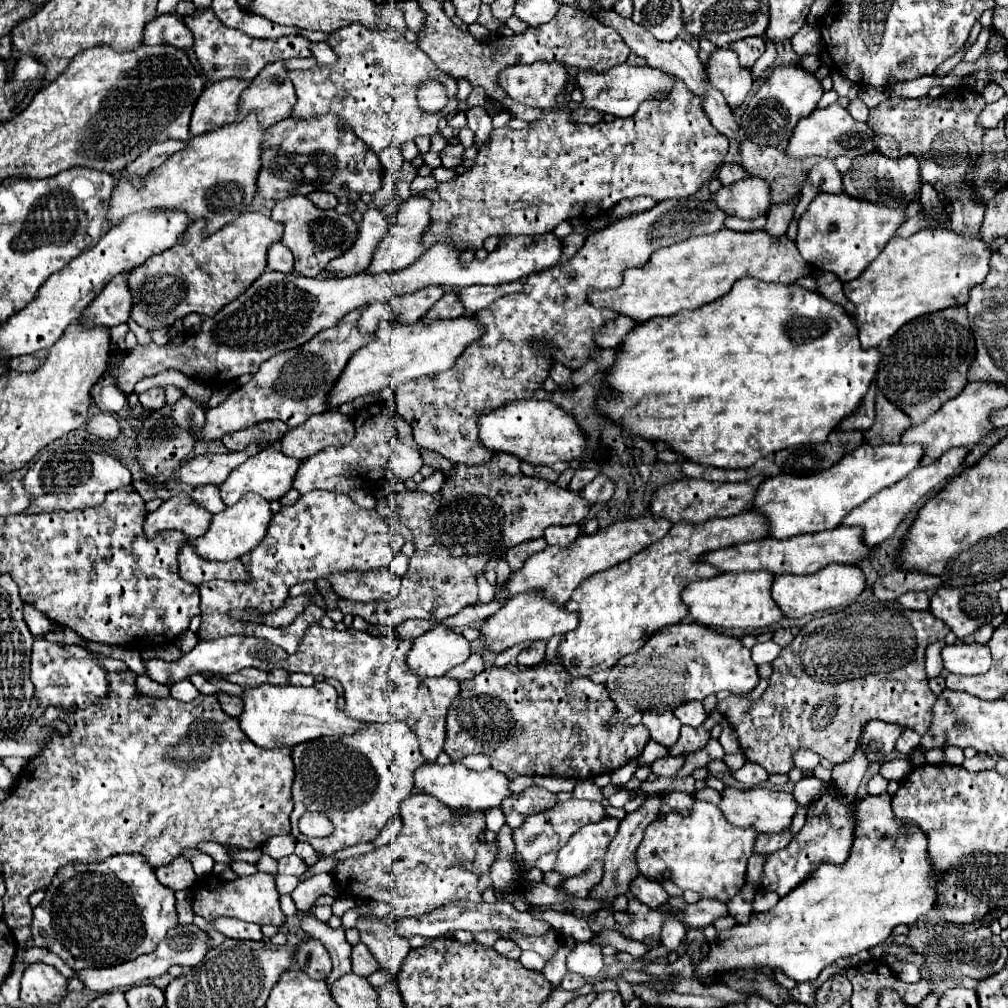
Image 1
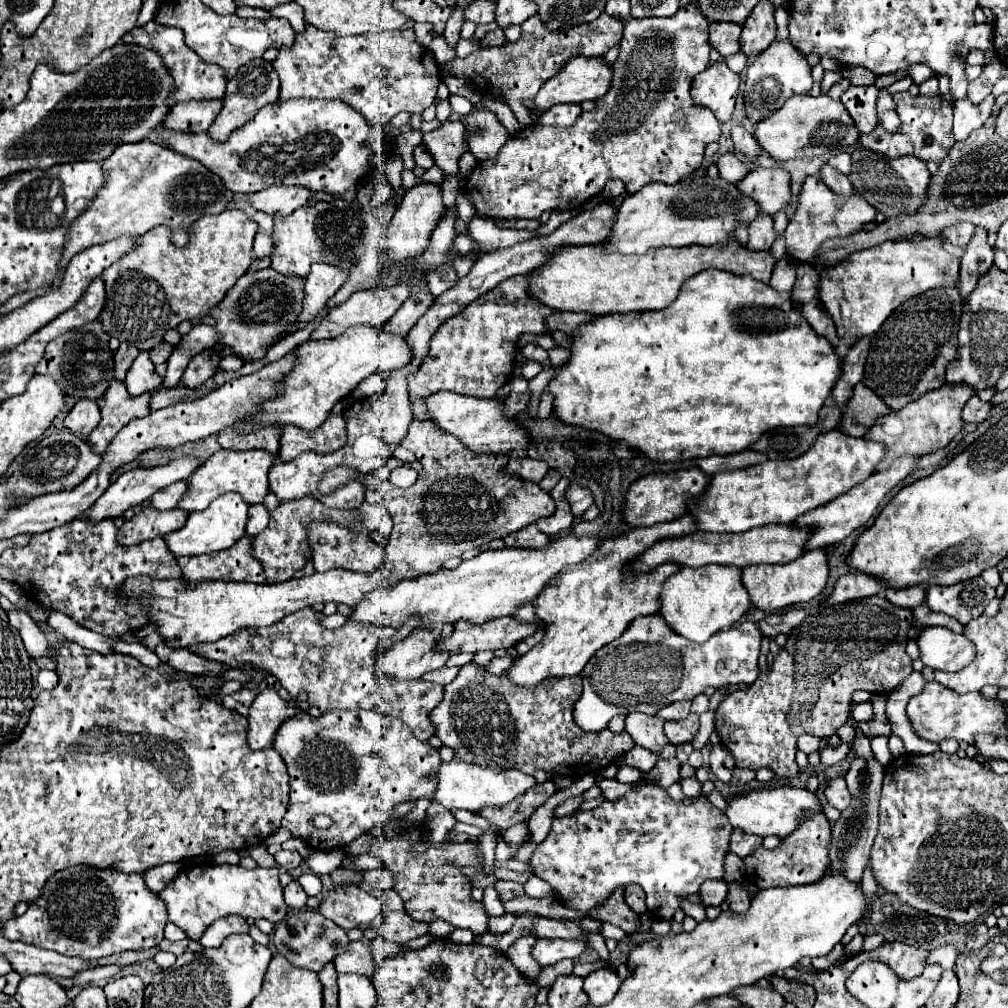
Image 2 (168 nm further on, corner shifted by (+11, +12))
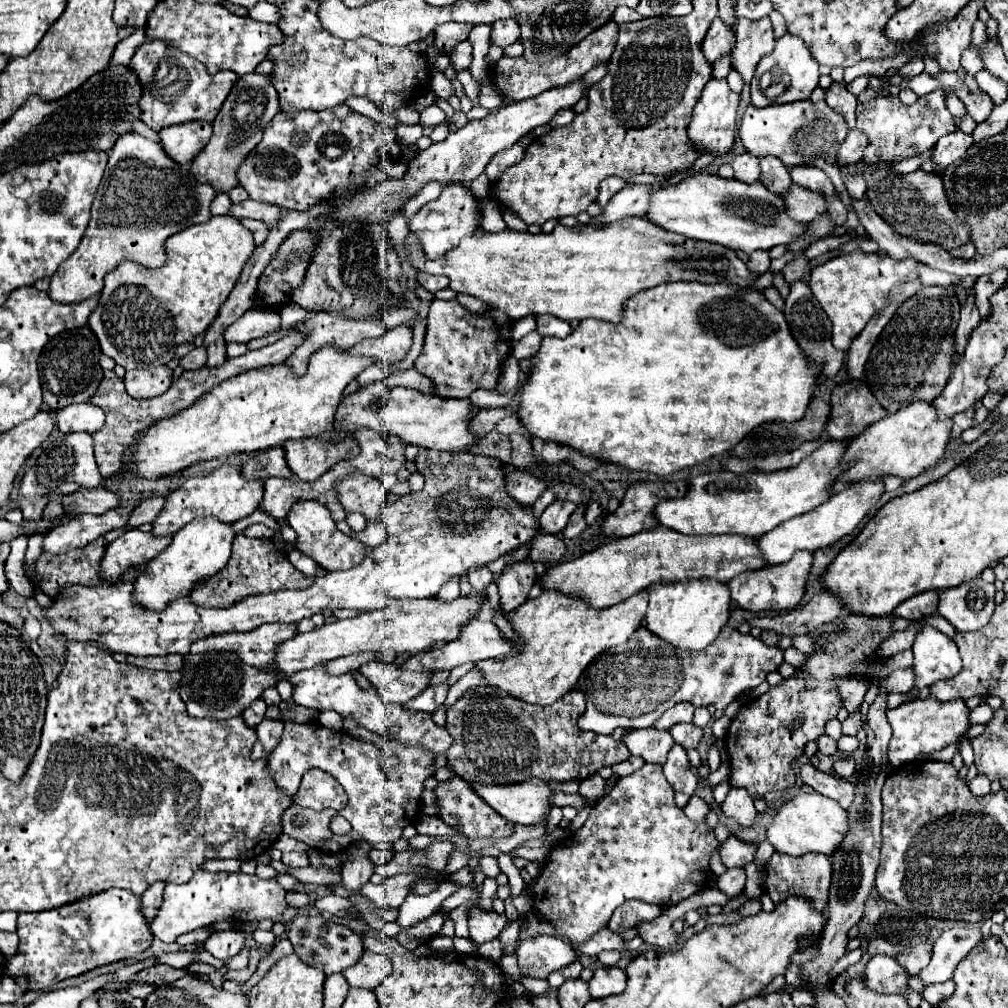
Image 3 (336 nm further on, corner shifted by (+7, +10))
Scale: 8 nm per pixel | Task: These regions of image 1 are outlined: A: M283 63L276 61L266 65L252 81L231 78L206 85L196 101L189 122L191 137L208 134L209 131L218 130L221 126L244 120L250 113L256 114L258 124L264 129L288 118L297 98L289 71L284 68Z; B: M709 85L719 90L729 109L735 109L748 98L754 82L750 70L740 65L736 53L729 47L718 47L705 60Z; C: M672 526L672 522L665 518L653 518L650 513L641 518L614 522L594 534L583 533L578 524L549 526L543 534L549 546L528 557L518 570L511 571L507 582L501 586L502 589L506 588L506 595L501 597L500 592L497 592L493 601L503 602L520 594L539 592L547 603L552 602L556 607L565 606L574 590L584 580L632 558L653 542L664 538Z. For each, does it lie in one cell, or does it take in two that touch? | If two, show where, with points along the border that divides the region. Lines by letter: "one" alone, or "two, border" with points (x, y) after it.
A: two, border (249, 81), (239, 96), (236, 120)
B: one
C: two, border (582, 532), (574, 541), (565, 546), (549, 545)

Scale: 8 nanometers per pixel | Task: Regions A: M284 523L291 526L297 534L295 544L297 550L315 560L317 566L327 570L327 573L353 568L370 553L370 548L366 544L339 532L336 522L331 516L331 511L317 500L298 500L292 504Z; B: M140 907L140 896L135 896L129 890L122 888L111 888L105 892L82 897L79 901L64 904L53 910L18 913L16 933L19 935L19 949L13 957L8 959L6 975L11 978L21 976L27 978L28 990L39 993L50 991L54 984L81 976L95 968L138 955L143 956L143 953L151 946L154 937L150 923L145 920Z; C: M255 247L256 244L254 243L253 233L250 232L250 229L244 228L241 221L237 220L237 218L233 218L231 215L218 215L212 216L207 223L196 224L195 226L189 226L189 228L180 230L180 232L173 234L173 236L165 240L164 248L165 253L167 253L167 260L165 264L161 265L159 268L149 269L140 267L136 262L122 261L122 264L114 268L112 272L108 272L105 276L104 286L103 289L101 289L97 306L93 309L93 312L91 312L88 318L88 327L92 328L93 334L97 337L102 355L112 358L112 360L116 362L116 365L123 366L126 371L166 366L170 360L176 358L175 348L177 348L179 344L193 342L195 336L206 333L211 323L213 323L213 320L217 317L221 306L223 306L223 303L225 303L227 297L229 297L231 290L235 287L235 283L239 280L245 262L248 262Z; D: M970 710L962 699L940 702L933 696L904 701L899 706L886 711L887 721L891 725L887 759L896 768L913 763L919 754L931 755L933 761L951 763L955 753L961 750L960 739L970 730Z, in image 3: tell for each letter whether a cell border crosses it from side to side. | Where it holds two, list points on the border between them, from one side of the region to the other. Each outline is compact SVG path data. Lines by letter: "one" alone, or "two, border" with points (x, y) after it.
A: one
B: one
C: one
D: two, border (959, 743), (949, 743), (931, 755)

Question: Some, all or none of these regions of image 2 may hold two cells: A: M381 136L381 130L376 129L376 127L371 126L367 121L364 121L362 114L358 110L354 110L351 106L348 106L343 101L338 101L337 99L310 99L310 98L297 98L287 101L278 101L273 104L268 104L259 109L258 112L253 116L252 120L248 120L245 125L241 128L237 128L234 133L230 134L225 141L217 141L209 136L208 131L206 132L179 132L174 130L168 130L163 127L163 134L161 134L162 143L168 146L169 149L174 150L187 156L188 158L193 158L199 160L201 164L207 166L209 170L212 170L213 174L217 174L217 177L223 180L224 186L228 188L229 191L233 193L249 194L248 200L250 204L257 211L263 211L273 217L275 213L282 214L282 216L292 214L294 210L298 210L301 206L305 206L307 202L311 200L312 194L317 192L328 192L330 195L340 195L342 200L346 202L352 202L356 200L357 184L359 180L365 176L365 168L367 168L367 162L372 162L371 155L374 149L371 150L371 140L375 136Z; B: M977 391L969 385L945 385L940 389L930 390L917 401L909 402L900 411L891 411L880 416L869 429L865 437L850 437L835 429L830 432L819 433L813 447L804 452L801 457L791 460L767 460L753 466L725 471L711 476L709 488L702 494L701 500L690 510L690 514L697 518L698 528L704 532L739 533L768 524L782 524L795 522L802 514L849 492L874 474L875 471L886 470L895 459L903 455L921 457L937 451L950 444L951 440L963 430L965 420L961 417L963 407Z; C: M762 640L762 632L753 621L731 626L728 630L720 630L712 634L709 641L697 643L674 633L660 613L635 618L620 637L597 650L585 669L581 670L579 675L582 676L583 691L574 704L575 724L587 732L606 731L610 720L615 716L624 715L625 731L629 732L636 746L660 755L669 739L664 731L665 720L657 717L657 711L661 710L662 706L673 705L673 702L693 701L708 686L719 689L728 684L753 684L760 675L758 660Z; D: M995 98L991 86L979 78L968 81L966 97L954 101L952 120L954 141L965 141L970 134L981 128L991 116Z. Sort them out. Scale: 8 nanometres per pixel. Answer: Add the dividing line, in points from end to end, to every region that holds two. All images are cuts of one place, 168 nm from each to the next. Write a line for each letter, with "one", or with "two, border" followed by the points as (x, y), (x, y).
A: two, border (312, 193), (303, 185), (276, 184), (255, 191), (250, 195)
B: two, border (863, 437), (880, 441), (886, 447), (886, 454), (875, 467), (876, 470)
C: two, border (655, 715), (633, 711), (625, 717)
D: two, border (991, 94), (989, 93), (980, 102), (975, 104), (966, 97)

